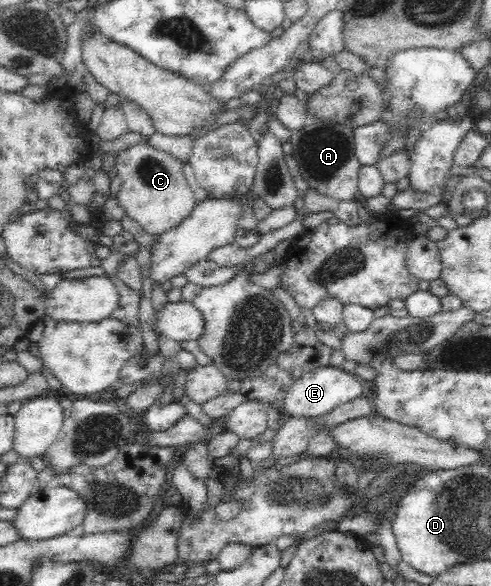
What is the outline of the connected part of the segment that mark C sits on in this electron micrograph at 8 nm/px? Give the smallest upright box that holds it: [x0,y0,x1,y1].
[115,141,197,236]

